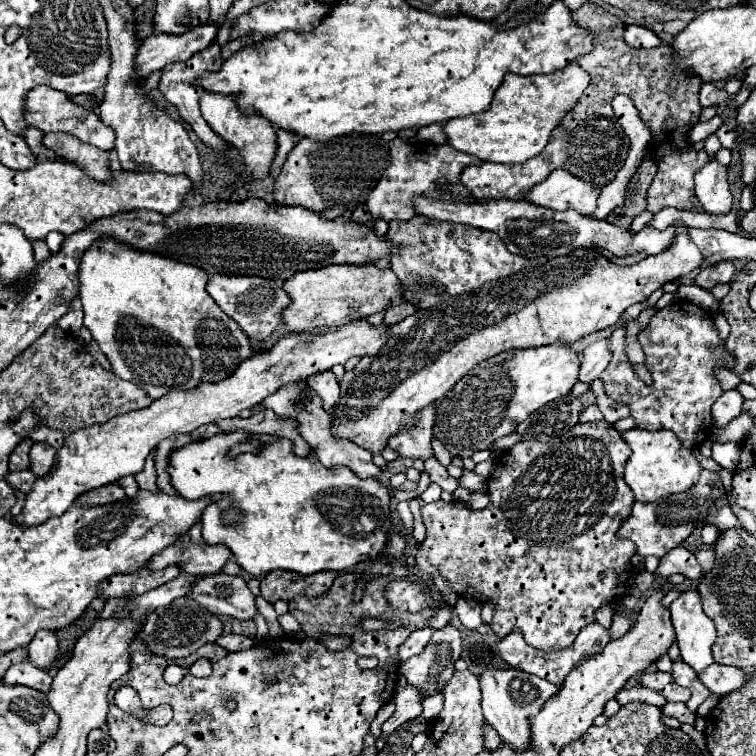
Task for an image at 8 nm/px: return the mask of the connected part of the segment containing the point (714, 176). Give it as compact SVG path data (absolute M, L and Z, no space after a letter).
M709 160L695 176L695 194L707 214L723 216L731 212L733 198L727 182L727 166Z

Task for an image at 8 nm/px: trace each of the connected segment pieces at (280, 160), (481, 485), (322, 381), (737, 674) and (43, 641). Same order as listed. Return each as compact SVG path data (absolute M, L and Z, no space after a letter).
M277 128L277 154L275 154L275 166L285 164L291 148L297 144L299 136L295 136L295 132L287 132L283 128Z
M465 470L463 476L461 476L461 486L467 488L467 490L471 490L471 492L475 492L475 490L485 490L485 488L487 488L487 480L481 478L481 476L477 476L475 472Z
M321 372L319 376L311 376L311 380L307 380L307 386L313 388L323 398L323 406L325 406L327 412L331 412L331 408L337 408L341 388L339 388L335 374Z
M711 664L707 670L699 674L699 680L719 698L727 696L727 692L735 692L747 684L751 674L743 672L741 668L735 666L725 666L725 664Z
M39 630L31 644L27 646L29 650L29 660L33 666L47 670L57 658L59 658L59 646L57 646L57 636L55 632L49 630Z

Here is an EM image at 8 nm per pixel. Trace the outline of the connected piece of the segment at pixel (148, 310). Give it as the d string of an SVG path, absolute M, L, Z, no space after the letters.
M111 238L93 242L79 266L79 298L85 312L85 326L119 378L139 384L153 400L157 400L171 392L171 388L187 390L203 382L219 382L231 376L241 360L255 354L247 334L207 294L207 280L207 272L201 268L151 252L139 252Z

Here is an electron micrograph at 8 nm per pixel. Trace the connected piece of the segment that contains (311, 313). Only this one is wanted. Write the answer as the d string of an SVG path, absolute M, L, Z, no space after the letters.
M333 264L297 272L285 282L283 288L291 296L291 304L283 310L283 322L289 332L313 332L319 326L343 326L353 318L371 316L385 310L389 304L399 302L403 292L395 272L391 268L381 270L375 264Z

